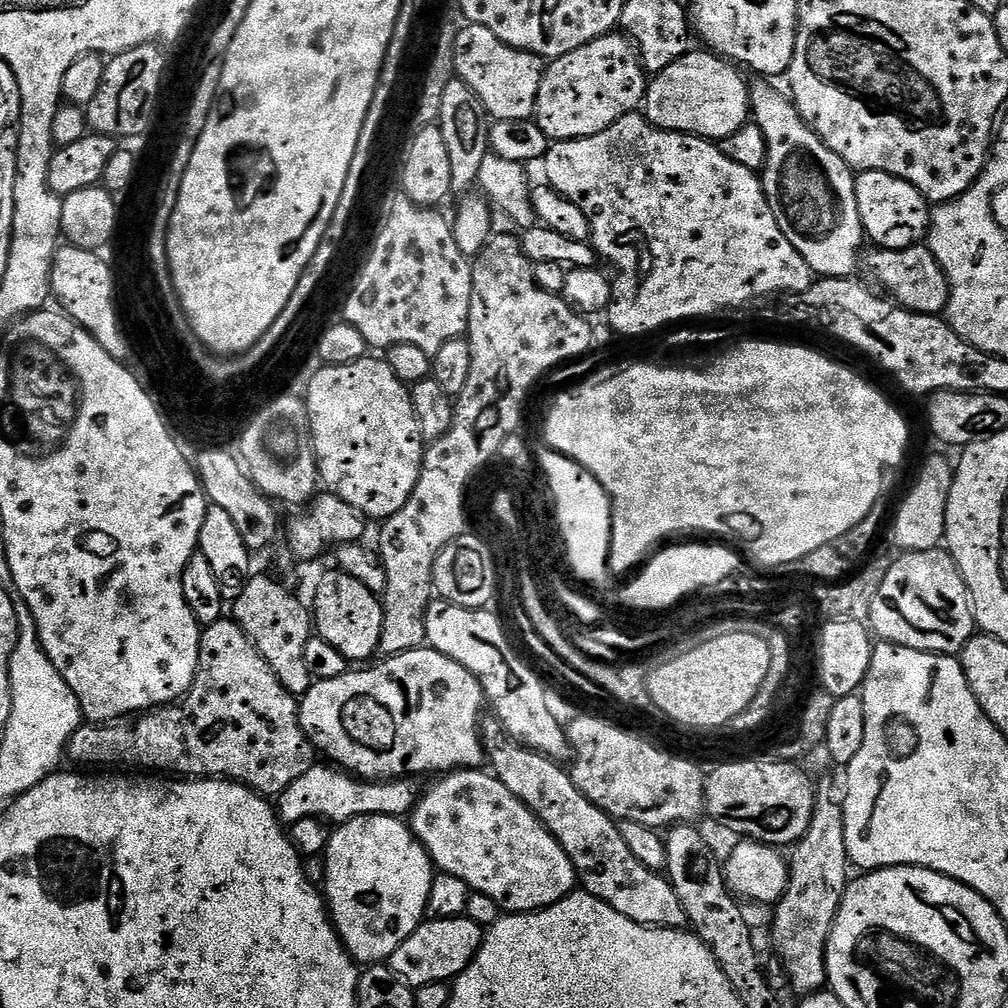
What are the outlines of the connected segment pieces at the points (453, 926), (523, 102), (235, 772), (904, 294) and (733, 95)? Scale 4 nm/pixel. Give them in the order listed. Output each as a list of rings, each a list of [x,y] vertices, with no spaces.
[[[467,914],[454,918],[434,920],[425,919],[398,950],[390,957],[392,972],[400,977],[409,988],[415,990],[422,986],[430,986],[430,982],[448,984],[470,966],[470,962],[478,954],[484,941],[485,929],[478,926]]]
[[[465,23],[454,42],[454,66],[456,76],[478,94],[493,121],[531,120],[535,117],[538,90],[546,67],[541,57],[502,42],[502,38],[486,30],[486,26]]]
[[[225,618],[207,625],[201,631],[198,670],[187,694],[180,697],[174,704],[166,704],[162,708],[154,708],[139,714],[124,716],[120,720],[109,720],[107,724],[81,723],[80,729],[68,740],[66,756],[69,761],[72,759],[76,764],[129,764],[132,767],[129,769],[132,770],[155,770],[160,774],[175,774],[180,778],[223,778],[234,780],[237,784],[245,784],[247,788],[253,788],[254,791],[265,798],[279,797],[280,793],[286,790],[286,786],[290,786],[290,782],[302,778],[302,774],[306,774],[306,770],[310,770],[318,760],[316,749],[313,748],[308,740],[308,735],[304,733],[300,725],[300,705],[297,697],[291,696],[286,690],[286,686],[282,686],[282,682],[278,682],[278,674],[274,674],[274,670],[270,670],[266,658],[262,658],[262,654],[258,654],[258,650],[242,630],[242,626],[238,626],[236,621],[231,618]]]
[[[927,243],[912,244],[902,250],[872,246],[863,253],[862,264],[863,267],[868,267],[869,274],[885,288],[883,291],[901,308],[931,316],[941,315],[947,309],[950,298],[948,279],[942,266],[938,266],[934,254],[928,249]]]
[[[711,50],[703,51],[687,52],[666,70],[655,73],[648,81],[642,112],[656,128],[719,142],[749,123],[750,84],[740,77],[741,69],[735,63]]]

